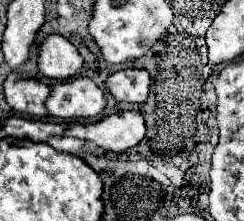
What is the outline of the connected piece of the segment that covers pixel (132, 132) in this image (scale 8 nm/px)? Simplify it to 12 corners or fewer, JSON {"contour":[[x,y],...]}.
{"contour":[[139,111],[73,123],[65,135],[107,151],[127,151],[145,137]]}

